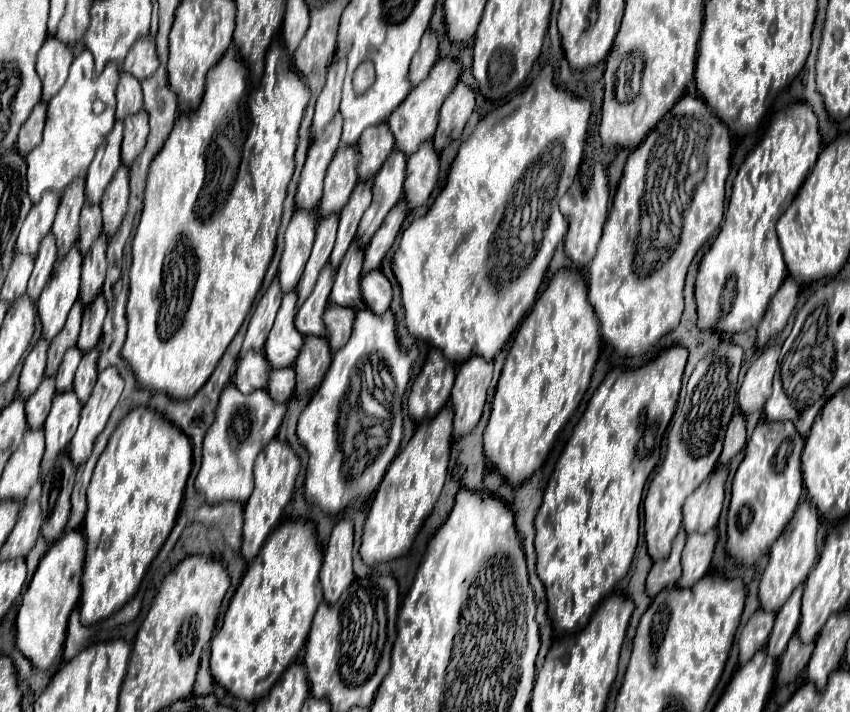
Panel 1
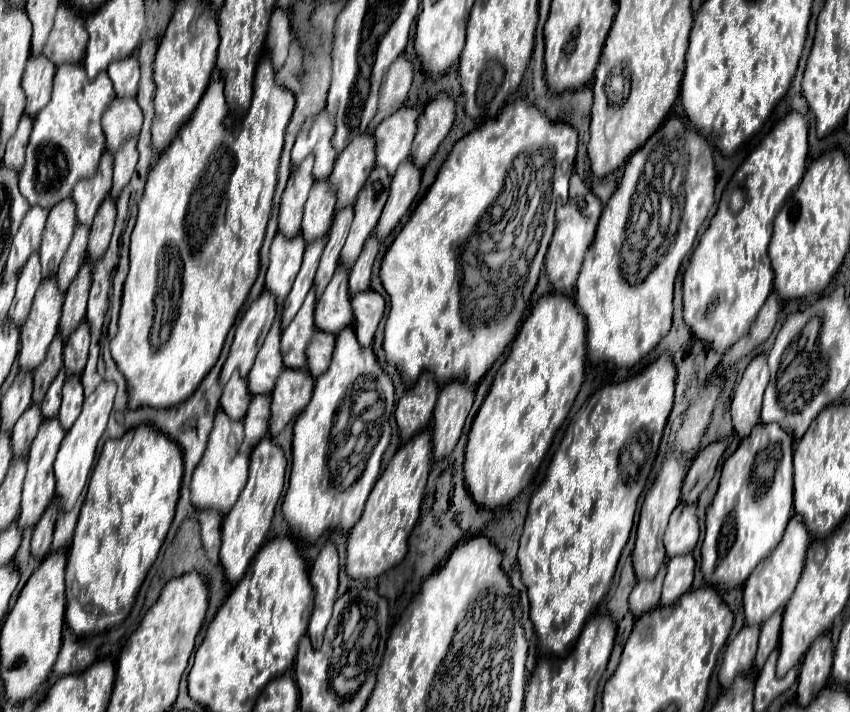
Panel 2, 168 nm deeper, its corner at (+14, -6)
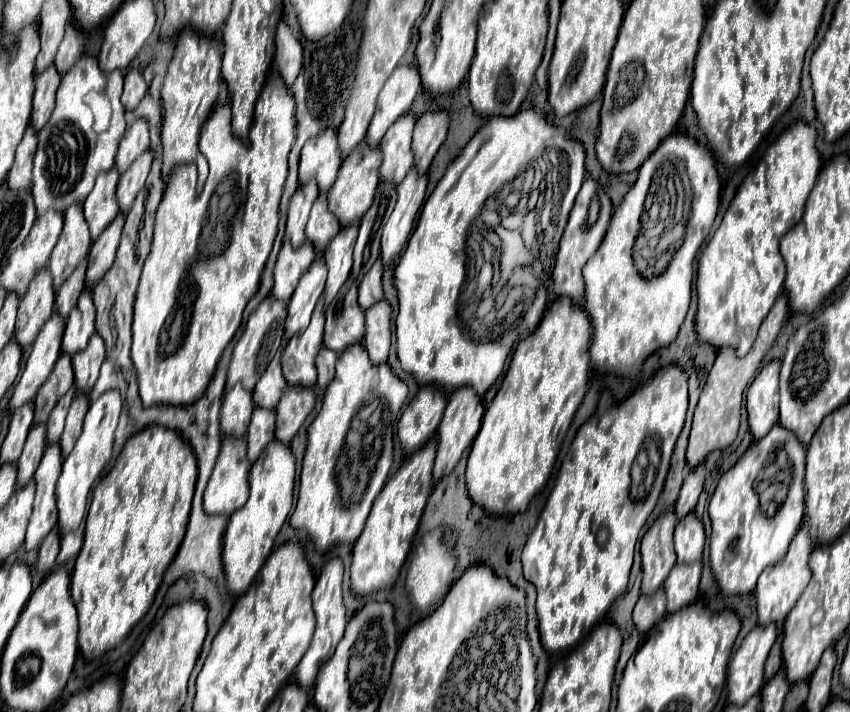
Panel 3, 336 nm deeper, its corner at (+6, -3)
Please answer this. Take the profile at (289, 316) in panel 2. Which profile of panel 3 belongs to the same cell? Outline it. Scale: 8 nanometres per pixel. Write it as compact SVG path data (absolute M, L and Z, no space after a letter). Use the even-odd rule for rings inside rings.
M320 253L318 259L312 263L312 267L302 275L302 279L300 279L290 303L288 303L286 337L302 333L308 327L312 309L324 291L326 273L328 271L326 271L326 263L324 263L324 255Z

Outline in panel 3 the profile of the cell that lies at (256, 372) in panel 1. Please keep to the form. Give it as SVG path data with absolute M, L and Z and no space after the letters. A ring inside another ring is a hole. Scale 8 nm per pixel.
M240 383L234 385L234 389L224 395L224 403L220 411L222 433L224 435L234 433L234 437L242 437L248 429L252 409L254 409L252 393L246 391Z

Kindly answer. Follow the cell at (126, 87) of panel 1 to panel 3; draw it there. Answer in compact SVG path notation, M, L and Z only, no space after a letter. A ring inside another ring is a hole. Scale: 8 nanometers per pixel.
M144 117L136 119L124 133L120 145L118 145L118 153L116 153L116 169L120 173L124 173L132 161L150 145L148 141L148 121Z

